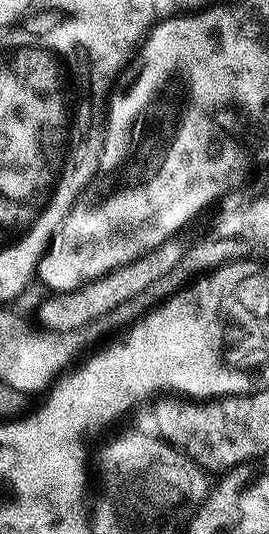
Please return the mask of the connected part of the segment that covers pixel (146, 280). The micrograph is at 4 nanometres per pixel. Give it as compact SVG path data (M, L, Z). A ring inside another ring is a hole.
M175 236L164 240L164 244L152 248L152 252L144 252L144 256L140 256L80 288L51 293L44 298L36 311L36 319L38 318L39 324L42 325L41 329L52 334L73 335L74 330L82 330L89 322L94 322L97 318L102 318L105 314L120 309L125 302L140 297L145 290L152 289L161 278L168 277L173 270L177 271L181 267L182 258L185 257L188 246L180 239L181 237Z

